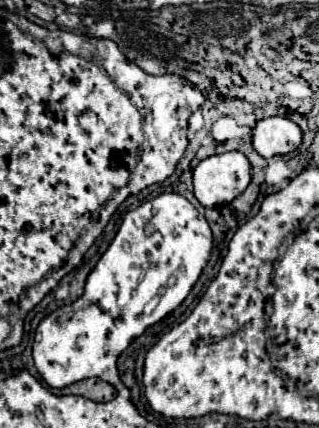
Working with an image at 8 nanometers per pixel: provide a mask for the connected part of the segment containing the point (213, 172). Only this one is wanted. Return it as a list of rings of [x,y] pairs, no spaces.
[[[240,151],[212,155],[194,169],[194,195],[206,209],[232,203],[250,183],[250,163]]]

